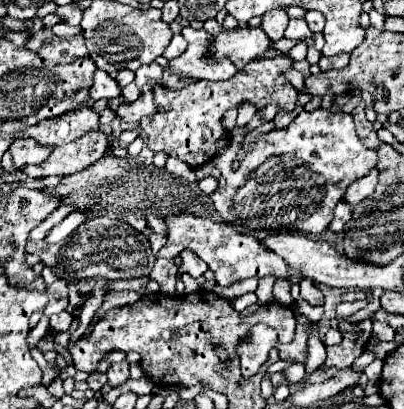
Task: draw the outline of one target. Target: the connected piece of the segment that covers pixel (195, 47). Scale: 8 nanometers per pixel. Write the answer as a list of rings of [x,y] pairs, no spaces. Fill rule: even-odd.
[[[185,27],[181,35],[187,39],[187,51],[169,63],[169,69],[187,79],[209,79],[209,81],[223,81],[237,73],[235,65],[229,59],[211,61],[209,57],[209,33],[205,29],[191,29]]]

